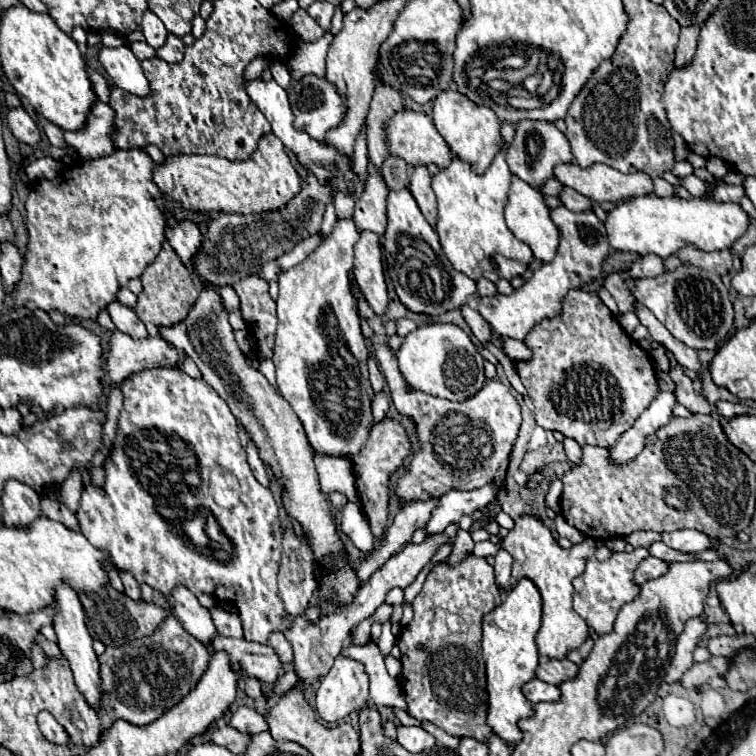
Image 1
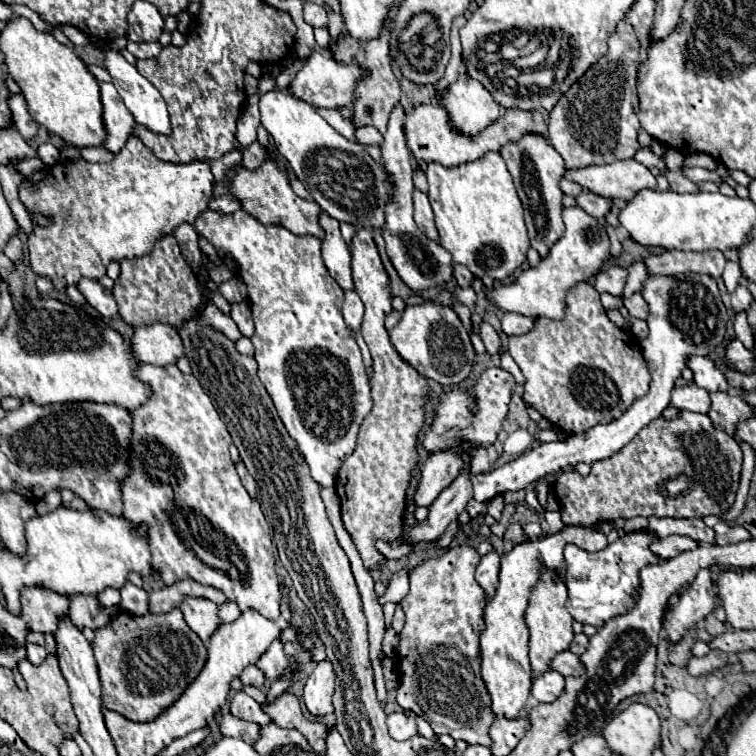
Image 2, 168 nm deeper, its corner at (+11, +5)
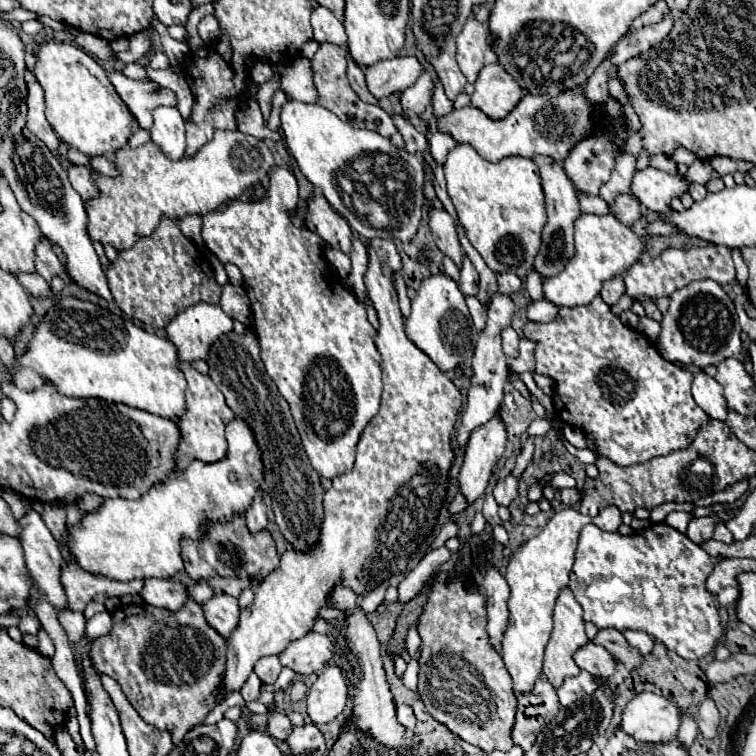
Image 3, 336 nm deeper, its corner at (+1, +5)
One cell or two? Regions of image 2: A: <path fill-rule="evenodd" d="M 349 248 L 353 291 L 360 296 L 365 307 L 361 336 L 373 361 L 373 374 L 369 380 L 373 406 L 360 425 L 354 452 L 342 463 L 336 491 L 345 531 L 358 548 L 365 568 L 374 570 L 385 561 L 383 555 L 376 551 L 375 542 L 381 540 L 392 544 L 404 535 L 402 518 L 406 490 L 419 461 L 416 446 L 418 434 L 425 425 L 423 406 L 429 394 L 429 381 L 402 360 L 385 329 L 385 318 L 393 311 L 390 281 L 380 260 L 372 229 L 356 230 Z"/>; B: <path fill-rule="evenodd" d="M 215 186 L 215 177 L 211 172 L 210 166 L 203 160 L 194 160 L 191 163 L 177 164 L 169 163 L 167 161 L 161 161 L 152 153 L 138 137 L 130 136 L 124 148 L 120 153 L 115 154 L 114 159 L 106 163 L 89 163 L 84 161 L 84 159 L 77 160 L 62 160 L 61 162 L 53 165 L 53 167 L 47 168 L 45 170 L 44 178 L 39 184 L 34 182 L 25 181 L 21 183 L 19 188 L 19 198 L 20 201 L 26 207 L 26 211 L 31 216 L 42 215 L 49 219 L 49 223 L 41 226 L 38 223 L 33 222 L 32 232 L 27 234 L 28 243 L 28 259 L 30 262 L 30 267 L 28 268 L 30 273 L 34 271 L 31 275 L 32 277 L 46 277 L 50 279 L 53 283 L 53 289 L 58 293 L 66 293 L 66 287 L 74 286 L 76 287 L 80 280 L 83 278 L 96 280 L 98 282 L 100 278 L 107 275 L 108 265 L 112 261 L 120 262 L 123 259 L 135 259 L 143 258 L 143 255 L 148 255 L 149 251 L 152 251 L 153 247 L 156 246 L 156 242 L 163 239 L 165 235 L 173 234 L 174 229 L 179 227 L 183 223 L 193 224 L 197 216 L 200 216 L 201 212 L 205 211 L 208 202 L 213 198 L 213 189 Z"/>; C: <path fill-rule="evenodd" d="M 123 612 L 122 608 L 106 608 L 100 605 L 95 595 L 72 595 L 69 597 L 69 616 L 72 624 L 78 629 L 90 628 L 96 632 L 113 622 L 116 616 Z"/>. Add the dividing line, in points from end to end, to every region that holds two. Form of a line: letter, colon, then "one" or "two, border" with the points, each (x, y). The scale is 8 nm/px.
A: one
B: one
C: one

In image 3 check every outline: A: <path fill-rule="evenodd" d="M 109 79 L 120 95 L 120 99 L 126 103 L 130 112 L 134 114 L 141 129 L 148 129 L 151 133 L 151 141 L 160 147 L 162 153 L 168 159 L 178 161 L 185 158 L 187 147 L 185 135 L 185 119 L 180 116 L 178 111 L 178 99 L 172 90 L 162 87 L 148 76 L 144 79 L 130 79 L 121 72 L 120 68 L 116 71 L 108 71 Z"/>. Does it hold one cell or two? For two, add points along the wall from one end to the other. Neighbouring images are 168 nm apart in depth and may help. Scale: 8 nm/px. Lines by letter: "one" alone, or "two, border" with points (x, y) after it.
A: two, border (176, 108), (169, 105), (158, 106), (152, 112), (152, 122), (149, 130)

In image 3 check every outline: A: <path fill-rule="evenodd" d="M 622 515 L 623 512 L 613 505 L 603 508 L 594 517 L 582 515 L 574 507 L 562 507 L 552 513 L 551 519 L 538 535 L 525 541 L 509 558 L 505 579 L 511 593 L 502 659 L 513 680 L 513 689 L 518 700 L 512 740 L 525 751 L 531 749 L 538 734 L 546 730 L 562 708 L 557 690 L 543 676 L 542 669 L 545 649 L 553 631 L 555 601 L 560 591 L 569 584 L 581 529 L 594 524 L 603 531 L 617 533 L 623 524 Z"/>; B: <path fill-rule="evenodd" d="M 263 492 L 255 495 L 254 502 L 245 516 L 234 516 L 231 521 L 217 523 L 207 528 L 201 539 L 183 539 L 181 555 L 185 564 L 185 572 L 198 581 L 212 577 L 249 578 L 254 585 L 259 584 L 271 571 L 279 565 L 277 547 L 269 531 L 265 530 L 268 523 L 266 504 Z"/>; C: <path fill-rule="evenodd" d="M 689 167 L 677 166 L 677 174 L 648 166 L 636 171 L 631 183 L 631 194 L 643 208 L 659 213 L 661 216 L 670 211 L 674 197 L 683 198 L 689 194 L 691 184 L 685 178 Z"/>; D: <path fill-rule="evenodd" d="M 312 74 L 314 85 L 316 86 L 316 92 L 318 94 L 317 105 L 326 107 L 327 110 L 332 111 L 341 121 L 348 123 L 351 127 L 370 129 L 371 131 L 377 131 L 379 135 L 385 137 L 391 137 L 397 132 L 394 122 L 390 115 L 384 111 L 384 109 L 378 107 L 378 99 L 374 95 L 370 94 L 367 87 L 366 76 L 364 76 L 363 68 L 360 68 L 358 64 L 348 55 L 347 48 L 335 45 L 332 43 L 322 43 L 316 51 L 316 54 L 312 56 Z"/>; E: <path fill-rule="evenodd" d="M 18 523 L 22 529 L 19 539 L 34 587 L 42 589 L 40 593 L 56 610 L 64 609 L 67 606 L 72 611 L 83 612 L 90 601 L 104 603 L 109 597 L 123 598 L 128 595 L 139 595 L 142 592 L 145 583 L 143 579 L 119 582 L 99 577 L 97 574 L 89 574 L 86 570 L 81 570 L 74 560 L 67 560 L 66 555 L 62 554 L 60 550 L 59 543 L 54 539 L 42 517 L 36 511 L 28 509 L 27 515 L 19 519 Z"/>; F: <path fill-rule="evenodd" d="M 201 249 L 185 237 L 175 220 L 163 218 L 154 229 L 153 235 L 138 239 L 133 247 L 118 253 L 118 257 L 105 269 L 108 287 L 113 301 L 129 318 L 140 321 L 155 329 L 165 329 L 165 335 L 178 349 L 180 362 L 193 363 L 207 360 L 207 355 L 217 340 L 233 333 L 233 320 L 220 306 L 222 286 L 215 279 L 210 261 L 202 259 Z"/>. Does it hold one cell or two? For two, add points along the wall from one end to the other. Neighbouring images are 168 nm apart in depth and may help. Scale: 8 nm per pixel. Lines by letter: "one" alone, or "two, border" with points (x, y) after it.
A: two, border (542, 676), (533, 683), (530, 690), (517, 694)
B: two, border (245, 516), (245, 526), (251, 532), (264, 530)
C: one
D: two, border (348, 55), (346, 75), (349, 85), (364, 101), (377, 106)
E: two, border (67, 560), (60, 569), (60, 582), (65, 593), (67, 605)
F: two, border (218, 304), (202, 301), (196, 302), (181, 310), (169, 321), (165, 328)

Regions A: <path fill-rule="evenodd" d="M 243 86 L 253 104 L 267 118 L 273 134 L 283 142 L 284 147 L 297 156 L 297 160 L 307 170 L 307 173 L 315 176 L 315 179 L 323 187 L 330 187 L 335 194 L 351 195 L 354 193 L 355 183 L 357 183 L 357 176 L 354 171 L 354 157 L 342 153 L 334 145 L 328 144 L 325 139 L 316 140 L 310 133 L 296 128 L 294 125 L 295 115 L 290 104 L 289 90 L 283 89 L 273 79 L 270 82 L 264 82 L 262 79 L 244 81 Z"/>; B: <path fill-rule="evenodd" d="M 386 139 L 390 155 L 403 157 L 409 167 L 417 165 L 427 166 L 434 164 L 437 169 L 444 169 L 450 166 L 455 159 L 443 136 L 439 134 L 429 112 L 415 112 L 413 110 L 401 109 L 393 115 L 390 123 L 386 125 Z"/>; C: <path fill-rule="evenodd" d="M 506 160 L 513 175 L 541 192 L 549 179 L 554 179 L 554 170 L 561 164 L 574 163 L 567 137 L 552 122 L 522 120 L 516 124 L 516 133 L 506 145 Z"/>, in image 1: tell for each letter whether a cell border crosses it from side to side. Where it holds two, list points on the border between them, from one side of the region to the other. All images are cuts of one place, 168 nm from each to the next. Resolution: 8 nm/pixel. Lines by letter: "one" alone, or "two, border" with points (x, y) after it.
A: one
B: one
C: one

